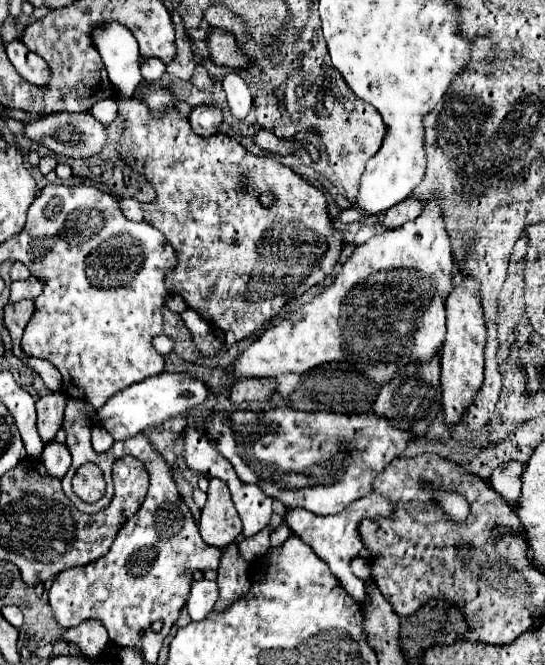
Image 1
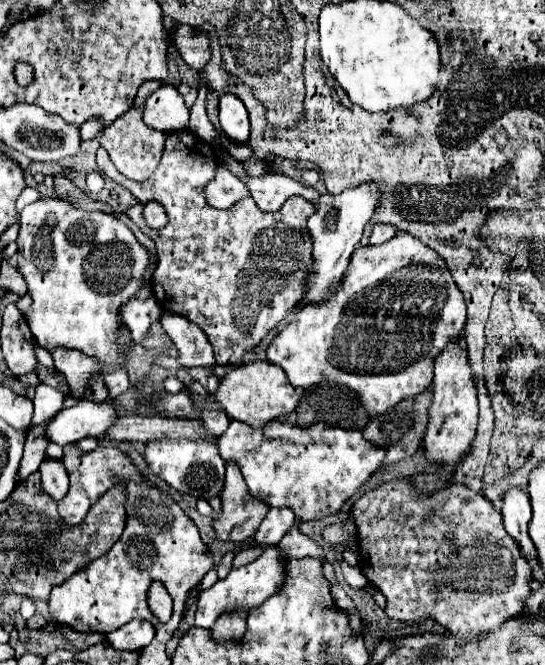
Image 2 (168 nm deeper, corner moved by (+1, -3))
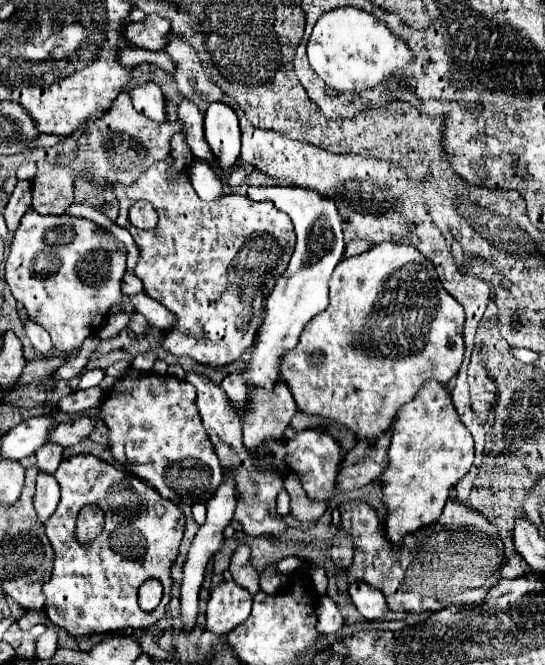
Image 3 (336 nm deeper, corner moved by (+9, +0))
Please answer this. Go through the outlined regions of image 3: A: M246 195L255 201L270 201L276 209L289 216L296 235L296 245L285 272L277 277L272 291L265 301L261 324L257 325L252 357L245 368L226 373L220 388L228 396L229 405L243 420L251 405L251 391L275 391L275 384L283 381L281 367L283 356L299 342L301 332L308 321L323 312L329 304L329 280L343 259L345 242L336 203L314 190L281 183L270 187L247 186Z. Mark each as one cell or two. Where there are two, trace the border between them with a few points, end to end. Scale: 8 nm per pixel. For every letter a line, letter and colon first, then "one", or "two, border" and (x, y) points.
A: one

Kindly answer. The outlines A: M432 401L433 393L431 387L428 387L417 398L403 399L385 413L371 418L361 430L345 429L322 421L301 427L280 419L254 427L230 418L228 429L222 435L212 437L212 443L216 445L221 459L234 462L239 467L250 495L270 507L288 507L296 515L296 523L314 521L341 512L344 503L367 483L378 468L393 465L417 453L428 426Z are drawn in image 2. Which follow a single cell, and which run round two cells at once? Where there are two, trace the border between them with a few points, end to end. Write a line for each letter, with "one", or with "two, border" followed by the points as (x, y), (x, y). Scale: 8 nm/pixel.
A: two, border (361, 430), (362, 435), (367, 440), (374, 442), (385, 450), (381, 463), (382, 466)

